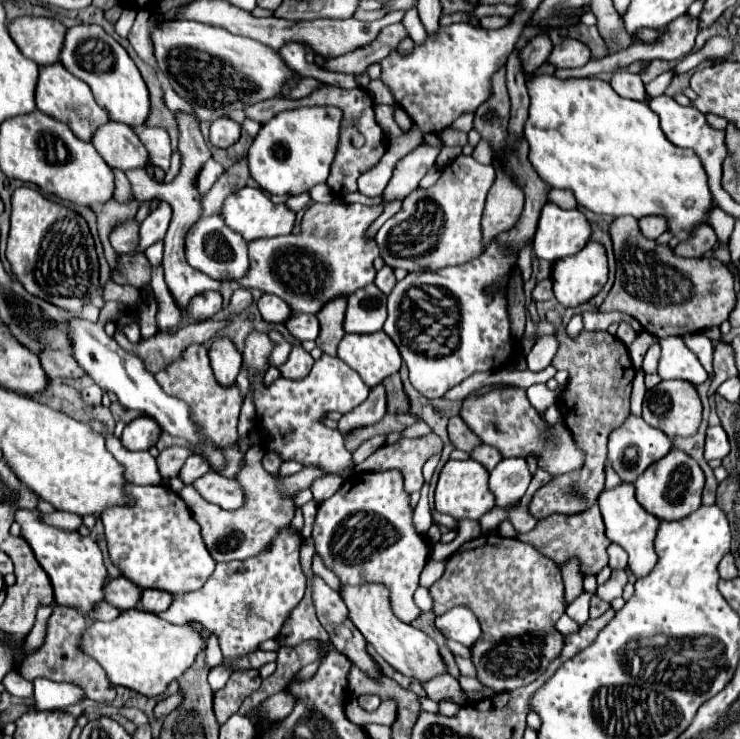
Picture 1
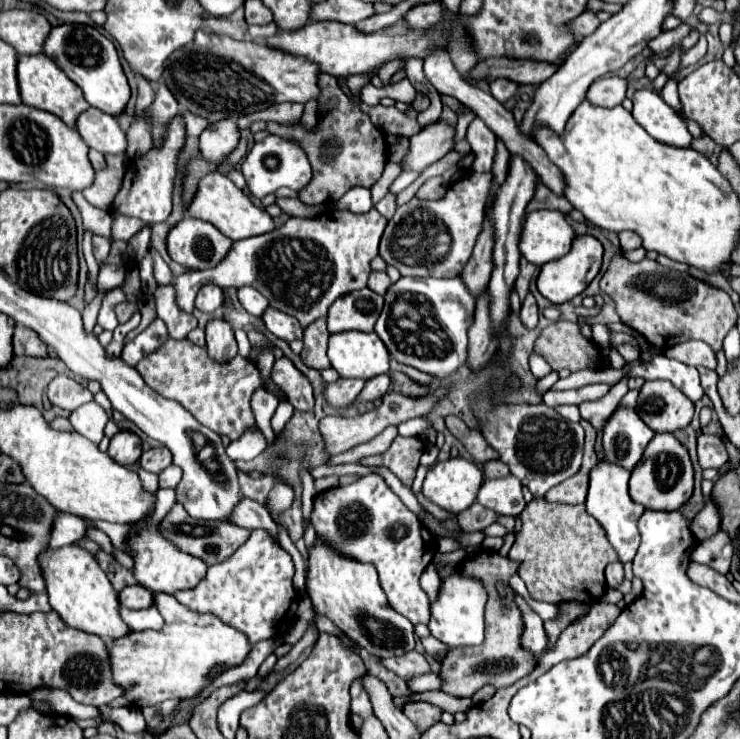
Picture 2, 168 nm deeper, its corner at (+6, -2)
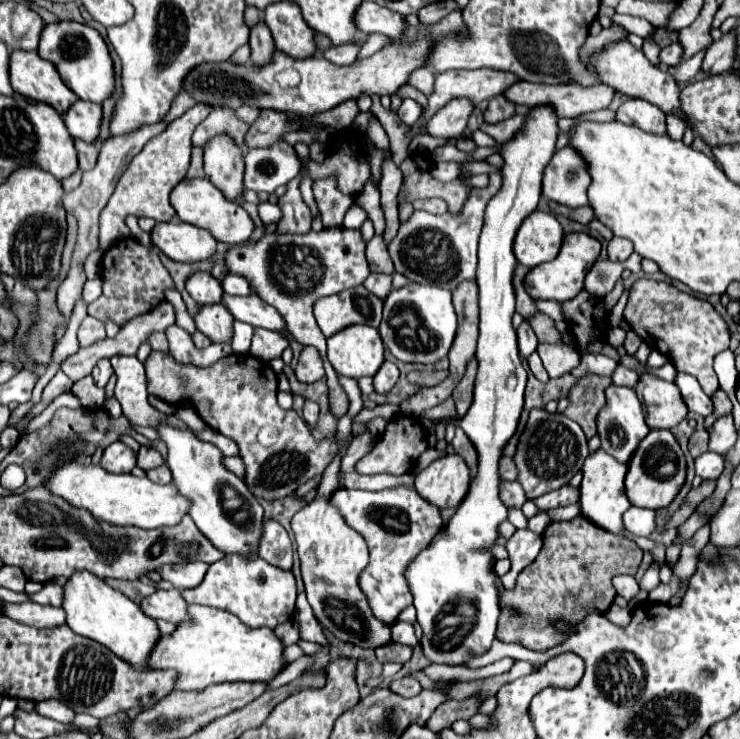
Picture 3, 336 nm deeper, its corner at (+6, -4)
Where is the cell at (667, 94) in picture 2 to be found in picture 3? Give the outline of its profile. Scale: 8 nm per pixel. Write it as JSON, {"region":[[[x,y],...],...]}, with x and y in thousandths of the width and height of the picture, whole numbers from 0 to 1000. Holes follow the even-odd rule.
{"region":[[[903,153],[903,156],[900,156],[900,164],[903,164],[903,185],[908,185],[908,188],[922,188],[922,183],[924,183],[924,177],[927,177],[924,161],[922,161],[916,153]]]}

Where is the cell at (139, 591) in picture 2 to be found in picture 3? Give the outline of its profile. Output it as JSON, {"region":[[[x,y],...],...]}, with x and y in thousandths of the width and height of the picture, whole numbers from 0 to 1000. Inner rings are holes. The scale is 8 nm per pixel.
{"region":[[[241,797],[208,800],[205,805],[192,811],[189,824],[205,838],[222,838],[230,843],[243,843],[243,840],[254,838],[251,816]]]}

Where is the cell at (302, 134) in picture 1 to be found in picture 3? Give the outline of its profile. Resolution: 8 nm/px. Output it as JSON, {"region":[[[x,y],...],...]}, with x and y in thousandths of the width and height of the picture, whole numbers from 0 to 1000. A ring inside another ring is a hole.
{"region":[[[373,191],[359,202],[338,202],[330,221],[330,253],[346,261],[370,261],[373,253],[389,250],[405,234],[405,215],[386,191]]]}

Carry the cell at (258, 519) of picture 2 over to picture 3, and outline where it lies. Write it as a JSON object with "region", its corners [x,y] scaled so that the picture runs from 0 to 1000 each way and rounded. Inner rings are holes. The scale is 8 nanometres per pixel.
{"region":[[[357,702],[357,724],[351,729],[349,751],[373,767],[395,767],[395,735],[386,716],[376,705]]]}

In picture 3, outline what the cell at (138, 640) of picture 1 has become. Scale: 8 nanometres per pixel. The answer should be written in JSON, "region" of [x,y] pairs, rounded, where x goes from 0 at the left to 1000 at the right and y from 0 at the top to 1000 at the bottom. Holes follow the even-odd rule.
{"region":[[[254,819],[254,835],[257,840],[246,840],[238,846],[235,857],[219,859],[216,867],[211,870],[211,878],[205,878],[200,889],[200,903],[205,905],[238,905],[238,932],[235,935],[270,935],[281,927],[289,924],[303,924],[303,922],[368,922],[378,905],[386,900],[381,894],[381,870],[370,859],[368,851],[351,848],[351,851],[338,851],[319,840],[314,829],[305,829],[300,824],[289,821],[273,821],[273,819]]]}

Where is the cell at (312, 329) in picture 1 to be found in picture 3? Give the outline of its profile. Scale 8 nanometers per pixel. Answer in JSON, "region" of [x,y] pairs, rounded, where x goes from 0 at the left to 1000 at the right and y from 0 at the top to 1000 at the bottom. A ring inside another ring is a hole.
{"region":[[[303,399],[300,410],[316,426],[316,432],[338,437],[343,442],[357,442],[357,445],[373,448],[389,459],[392,451],[389,451],[389,442],[384,440],[384,432],[376,424],[376,418],[368,418],[368,413],[351,407],[349,399],[335,399],[335,402]]]}

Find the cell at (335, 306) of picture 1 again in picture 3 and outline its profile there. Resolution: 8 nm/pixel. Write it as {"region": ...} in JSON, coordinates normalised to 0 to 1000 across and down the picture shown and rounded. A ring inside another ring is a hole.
{"region":[[[419,467],[408,472],[403,494],[400,494],[400,510],[411,518],[424,518],[435,510],[441,510],[438,505],[438,488],[432,483],[432,478],[427,478],[427,472],[422,472]]]}

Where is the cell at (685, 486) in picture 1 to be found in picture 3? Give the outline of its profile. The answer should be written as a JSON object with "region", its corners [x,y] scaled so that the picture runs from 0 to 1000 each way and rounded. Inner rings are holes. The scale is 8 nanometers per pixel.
{"region":[[[878,583],[862,602],[849,627],[846,670],[857,686],[897,689],[903,686],[927,651],[927,618],[905,583]]]}

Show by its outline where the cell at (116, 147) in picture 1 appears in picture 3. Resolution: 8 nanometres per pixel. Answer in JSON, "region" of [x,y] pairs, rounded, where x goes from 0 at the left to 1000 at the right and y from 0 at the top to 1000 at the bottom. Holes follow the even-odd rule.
{"region":[[[103,137],[86,156],[86,166],[100,188],[130,194],[138,172],[138,145],[122,137]]]}

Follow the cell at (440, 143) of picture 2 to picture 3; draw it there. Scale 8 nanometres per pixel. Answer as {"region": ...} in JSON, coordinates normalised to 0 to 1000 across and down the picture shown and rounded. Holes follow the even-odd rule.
{"region":[[[608,137],[603,145],[597,145],[581,161],[581,166],[576,172],[578,183],[584,183],[589,188],[600,188],[605,194],[616,191],[624,183],[638,147],[641,145],[635,137]]]}

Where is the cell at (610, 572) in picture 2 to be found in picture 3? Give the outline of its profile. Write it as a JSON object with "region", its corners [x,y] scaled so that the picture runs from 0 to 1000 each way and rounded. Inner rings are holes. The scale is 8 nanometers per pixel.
{"region":[[[832,778],[832,781],[827,783],[827,792],[830,792],[832,802],[841,805],[846,813],[854,811],[854,808],[865,800],[865,797],[862,797],[862,789],[859,789],[859,783],[857,783],[854,778]]]}

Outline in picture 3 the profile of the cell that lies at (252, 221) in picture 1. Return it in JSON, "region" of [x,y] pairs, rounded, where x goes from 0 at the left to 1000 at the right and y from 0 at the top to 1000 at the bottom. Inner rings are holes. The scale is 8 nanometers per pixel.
{"region":[[[273,240],[273,242],[246,242],[230,261],[230,275],[238,283],[241,294],[257,304],[281,310],[292,326],[308,329],[308,332],[324,332],[330,326],[338,323],[341,313],[343,313],[343,299],[338,296],[338,291],[330,286],[327,277],[308,272],[297,256],[292,256],[286,250],[284,242]]]}

